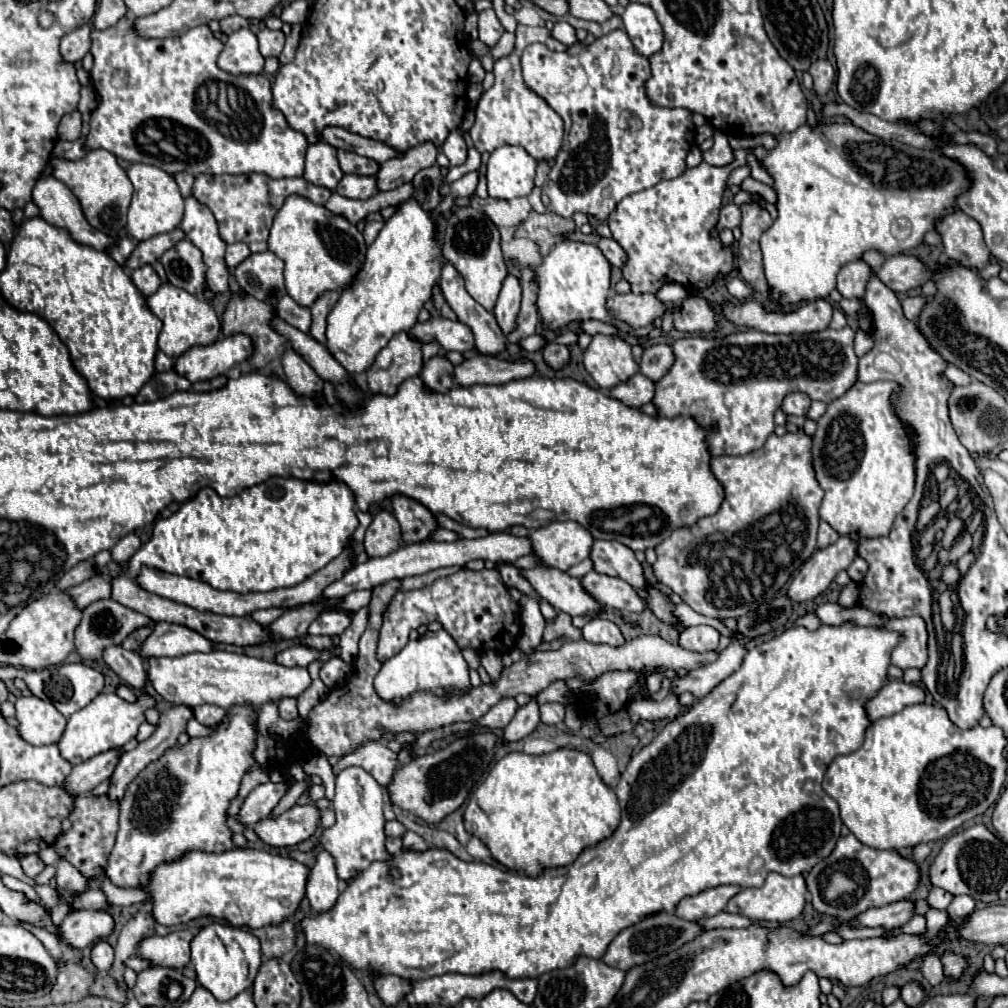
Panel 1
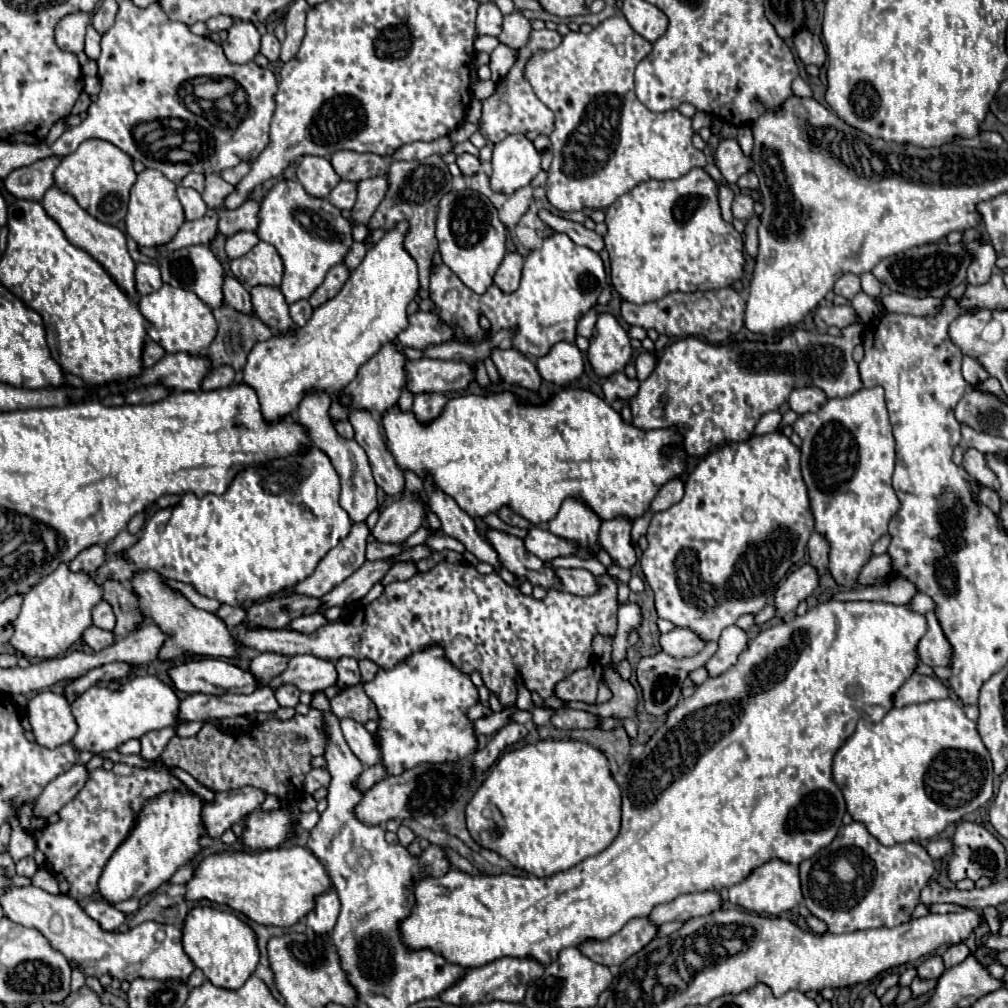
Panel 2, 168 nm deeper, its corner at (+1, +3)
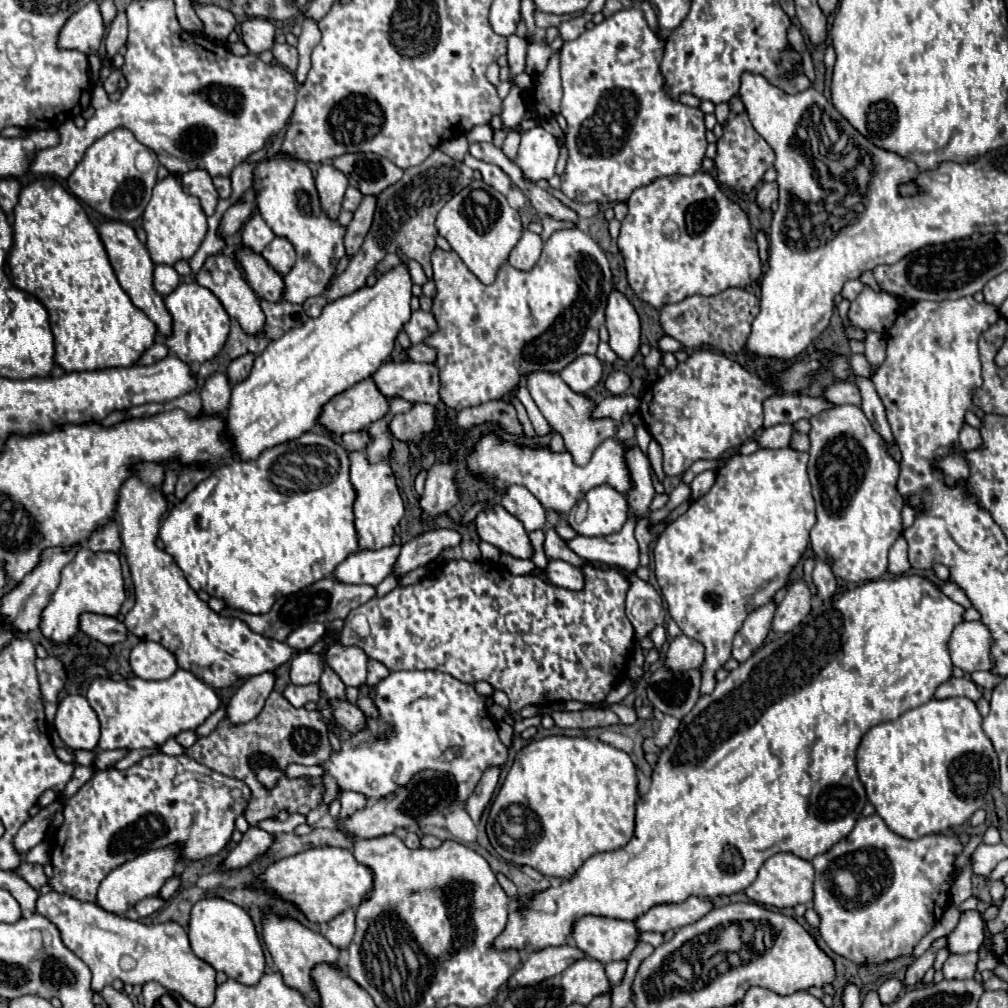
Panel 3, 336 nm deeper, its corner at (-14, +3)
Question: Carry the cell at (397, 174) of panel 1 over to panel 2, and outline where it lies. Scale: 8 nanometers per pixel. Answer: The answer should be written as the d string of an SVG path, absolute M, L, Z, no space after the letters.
M379 176L373 180L363 180L357 184L357 202L351 210L351 224L367 224L375 208L387 192L387 178Z

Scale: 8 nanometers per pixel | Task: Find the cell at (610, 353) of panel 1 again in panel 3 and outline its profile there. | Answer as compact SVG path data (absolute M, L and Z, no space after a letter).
M612 290L608 296L606 326L610 332L610 348L620 360L630 362L640 348L640 320L634 306L618 290Z

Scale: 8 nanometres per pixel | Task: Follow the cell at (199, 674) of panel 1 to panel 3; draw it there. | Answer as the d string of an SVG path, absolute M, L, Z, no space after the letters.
M332 644L324 654L324 662L340 676L346 686L360 686L366 680L368 656L356 646Z

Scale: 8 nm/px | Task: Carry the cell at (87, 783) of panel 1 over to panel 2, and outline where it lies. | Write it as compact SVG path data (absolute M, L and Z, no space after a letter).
M75 764L71 770L49 782L33 804L33 816L49 818L51 814L57 814L85 786L87 774L89 772L85 770L83 764Z

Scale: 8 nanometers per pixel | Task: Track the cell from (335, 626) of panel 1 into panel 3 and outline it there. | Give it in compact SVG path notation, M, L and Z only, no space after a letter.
M320 622L304 624L304 626L296 628L296 632L292 632L286 642L288 642L292 648L296 648L296 650L306 650L306 648L310 648L316 640L320 640L320 638L324 636L324 632L326 632L326 626L320 624Z

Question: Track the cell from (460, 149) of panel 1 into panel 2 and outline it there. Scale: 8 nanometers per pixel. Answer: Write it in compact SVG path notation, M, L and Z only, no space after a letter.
M461 154L457 156L457 166L459 170L465 174L465 176L475 176L479 170L481 170L481 162L477 156L471 156L471 154Z

